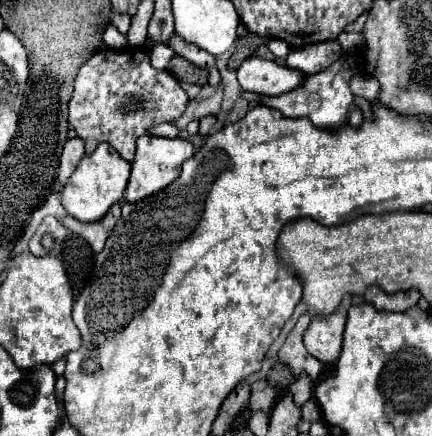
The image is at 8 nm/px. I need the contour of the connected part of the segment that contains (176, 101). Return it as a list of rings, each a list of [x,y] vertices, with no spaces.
[[[102,49],[92,55],[78,71],[74,95],[68,105],[70,125],[86,143],[86,153],[92,153],[98,143],[112,145],[126,161],[134,159],[136,139],[156,123],[174,121],[186,109],[188,97],[180,83],[168,73],[150,65],[150,53],[144,49],[112,51]]]

